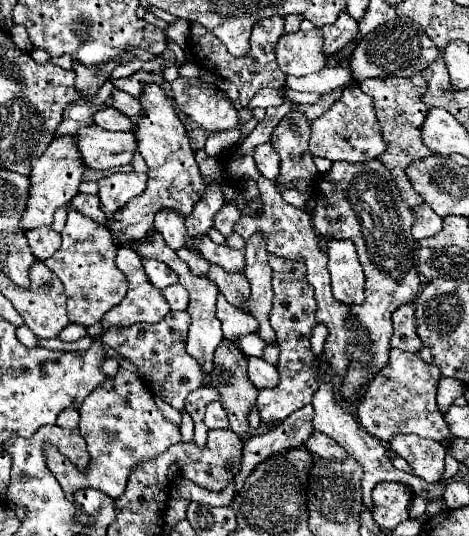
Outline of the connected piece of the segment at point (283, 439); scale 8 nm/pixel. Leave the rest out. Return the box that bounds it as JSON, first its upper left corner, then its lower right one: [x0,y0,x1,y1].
[234,405,314,491]

